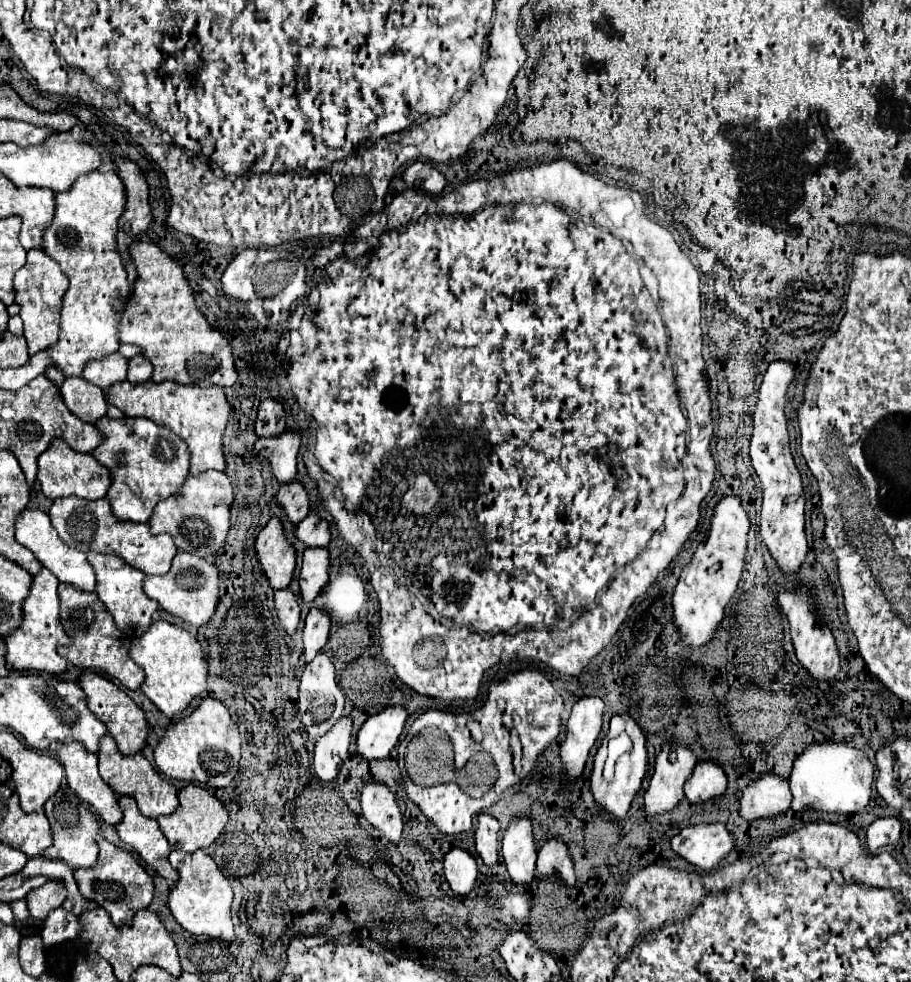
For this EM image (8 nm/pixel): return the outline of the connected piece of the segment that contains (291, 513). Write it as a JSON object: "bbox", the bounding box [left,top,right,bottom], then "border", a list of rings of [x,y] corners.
{"bbox":[278,483,308,525],"border":[[[288,483],[288,485],[280,485],[278,491],[278,503],[282,505],[282,511],[286,513],[288,521],[292,525],[298,525],[306,515],[308,515],[308,493],[300,483]]]}

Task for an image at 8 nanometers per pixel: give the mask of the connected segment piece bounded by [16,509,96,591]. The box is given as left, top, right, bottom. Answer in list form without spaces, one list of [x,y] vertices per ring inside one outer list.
[[[24,509],[22,515],[16,521],[16,541],[30,549],[36,559],[40,563],[44,563],[46,569],[50,569],[62,583],[72,583],[74,587],[82,589],[82,591],[94,591],[96,587],[96,577],[94,571],[90,567],[90,563],[86,561],[86,555],[82,551],[74,551],[70,549],[54,531],[54,527],[50,525],[50,517],[38,509]]]

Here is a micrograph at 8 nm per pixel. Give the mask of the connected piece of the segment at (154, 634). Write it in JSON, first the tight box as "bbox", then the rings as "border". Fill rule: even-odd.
{"bbox":[130,621,208,717],"border":[[[152,621],[150,629],[136,637],[130,645],[130,659],[134,663],[138,663],[144,673],[146,679],[142,683],[142,693],[166,715],[166,717],[174,717],[178,713],[182,713],[192,697],[200,695],[202,691],[206,691],[206,673],[208,673],[208,665],[202,653],[200,643],[196,641],[194,635],[190,635],[186,629],[176,627],[168,621]]]}

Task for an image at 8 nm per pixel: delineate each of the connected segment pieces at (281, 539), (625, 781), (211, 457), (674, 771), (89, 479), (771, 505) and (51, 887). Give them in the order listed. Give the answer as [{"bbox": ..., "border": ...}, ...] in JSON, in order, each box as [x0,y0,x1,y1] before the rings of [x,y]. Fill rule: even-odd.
[{"bbox":[254,517,296,591],"border":[[[276,517],[270,519],[268,525],[258,533],[254,549],[270,587],[274,591],[288,589],[296,565],[296,553],[294,547],[286,541],[282,525]]]},{"bbox":[590,715,648,819],"border":[[[616,715],[610,719],[610,729],[598,749],[598,753],[594,755],[594,769],[592,769],[592,777],[590,777],[590,791],[594,795],[594,801],[602,807],[602,811],[606,811],[608,815],[612,815],[614,819],[624,819],[630,811],[630,805],[634,801],[634,797],[638,795],[640,787],[642,787],[642,779],[644,779],[644,773],[646,773],[646,765],[648,765],[648,757],[646,757],[646,747],[644,747],[646,739],[640,731],[640,727],[634,723],[634,719],[630,715]],[[620,733],[626,733],[632,741],[632,753],[630,755],[624,755],[620,757],[618,765],[616,765],[616,773],[614,773],[614,781],[608,783],[602,779],[602,767],[604,767],[604,753],[606,753],[606,741],[610,737],[616,737]]]},{"bbox":[106,379,230,475],"border":[[[128,379],[108,387],[106,397],[112,405],[116,405],[126,417],[146,417],[158,423],[158,427],[168,427],[178,437],[182,437],[190,451],[190,475],[198,475],[208,469],[224,471],[224,455],[222,455],[222,433],[228,423],[230,405],[222,387],[194,387],[194,385],[180,385],[174,381],[154,383],[148,379],[134,387]]]},{"bbox":[644,745,694,815],"border":[[[662,745],[654,775],[644,795],[646,815],[670,813],[684,799],[684,783],[694,773],[694,753],[684,745]]]},{"bbox":[36,439,110,501],"border":[[[54,439],[54,443],[50,443],[50,447],[38,457],[36,481],[40,485],[40,491],[48,499],[76,495],[76,497],[94,501],[94,499],[102,499],[106,495],[106,491],[110,487],[110,473],[92,455],[88,455],[88,453],[78,455],[78,451],[70,451],[70,447],[66,447],[64,439]]]},{"bbox":[750,361,808,579],"border":[[[772,361],[764,373],[758,389],[758,401],[754,411],[754,429],[750,439],[750,459],[756,475],[762,483],[762,513],[760,513],[760,537],[766,543],[772,559],[778,563],[786,579],[798,579],[798,569],[808,555],[808,541],[804,535],[804,493],[800,473],[794,465],[788,429],[786,429],[786,387],[794,377],[794,367],[788,361]]]},{"bbox":[26,879,66,919],"border":[[[58,879],[46,881],[42,887],[32,889],[26,895],[28,911],[30,911],[30,915],[34,919],[46,919],[48,911],[60,907],[64,899],[66,899],[66,885],[62,881],[58,881]]]}]

